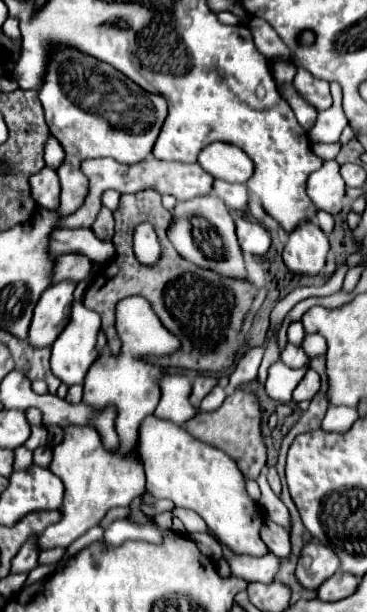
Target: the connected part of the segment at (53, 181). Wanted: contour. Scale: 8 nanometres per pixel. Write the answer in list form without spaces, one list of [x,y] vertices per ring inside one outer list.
[[[45,167],[39,173],[35,173],[29,183],[31,183],[33,197],[41,207],[51,211],[59,207],[59,193],[61,193],[59,177],[51,167]]]

